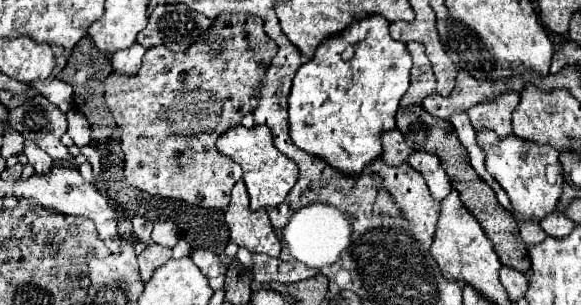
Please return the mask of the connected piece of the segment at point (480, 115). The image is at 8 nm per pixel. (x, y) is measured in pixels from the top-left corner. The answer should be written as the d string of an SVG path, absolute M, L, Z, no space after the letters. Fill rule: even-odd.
M507 91L493 101L471 107L467 115L469 115L475 131L489 129L489 131L495 131L497 137L509 137L509 135L513 135L511 113L515 111L517 103L519 103L519 93Z

